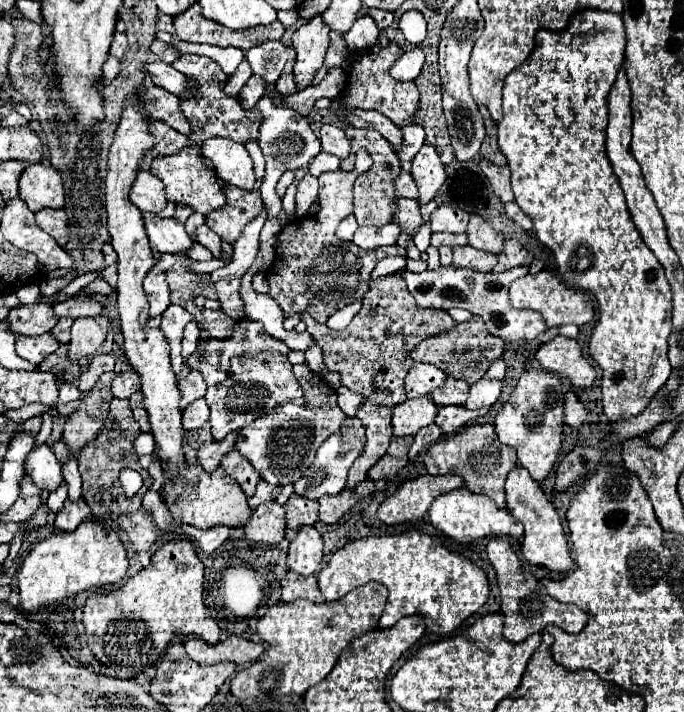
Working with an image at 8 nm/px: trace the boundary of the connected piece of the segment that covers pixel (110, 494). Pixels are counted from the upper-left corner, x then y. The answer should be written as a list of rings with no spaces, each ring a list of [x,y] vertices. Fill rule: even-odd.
[[[113,398],[111,400],[111,412],[105,420],[105,426],[101,430],[101,434],[97,436],[95,442],[87,444],[81,452],[79,452],[79,472],[81,472],[81,478],[83,478],[83,498],[85,502],[89,504],[93,516],[97,520],[109,520],[109,518],[119,518],[123,514],[133,514],[139,510],[141,506],[141,498],[143,498],[143,492],[149,490],[151,486],[151,476],[149,472],[145,472],[139,462],[137,462],[137,454],[133,450],[133,442],[135,438],[139,436],[139,424],[133,420],[133,414],[131,414],[131,406],[129,406],[129,400],[119,400],[119,398]],[[121,468],[133,468],[137,470],[145,484],[143,488],[133,496],[125,496],[121,486],[119,486],[119,470]]]

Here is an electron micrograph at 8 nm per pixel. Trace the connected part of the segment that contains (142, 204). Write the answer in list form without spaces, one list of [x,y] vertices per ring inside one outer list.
[[[139,170],[129,198],[141,212],[157,214],[167,206],[165,184],[157,176],[153,176],[151,172],[145,172],[145,170]]]

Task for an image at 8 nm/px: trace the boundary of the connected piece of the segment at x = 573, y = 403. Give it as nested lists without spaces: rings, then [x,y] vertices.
[[[571,390],[565,392],[564,423],[571,428],[578,429],[587,421],[587,414],[587,410],[577,400],[577,396]]]

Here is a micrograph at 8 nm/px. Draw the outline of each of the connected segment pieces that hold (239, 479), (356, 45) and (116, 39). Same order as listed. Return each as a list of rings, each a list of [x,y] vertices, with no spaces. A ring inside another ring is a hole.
[[[231,450],[229,454],[223,456],[221,460],[221,468],[225,470],[227,476],[231,476],[247,496],[253,496],[257,482],[261,480],[261,476],[257,474],[257,470],[249,464],[249,460],[245,460],[237,450]]]
[[[365,14],[353,24],[349,36],[345,36],[345,42],[347,42],[349,50],[357,54],[357,52],[363,52],[363,48],[367,48],[367,46],[377,44],[377,38],[379,38],[377,22],[369,14]]]
[[[115,32],[109,54],[121,60],[121,58],[123,58],[123,54],[125,54],[125,50],[127,50],[127,36],[125,36],[125,32]]]

